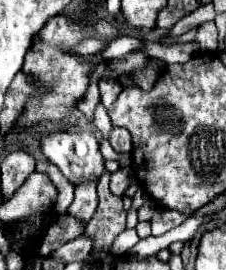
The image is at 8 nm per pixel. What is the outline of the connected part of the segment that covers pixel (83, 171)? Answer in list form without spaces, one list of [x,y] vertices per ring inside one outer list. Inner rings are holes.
[[[53,133],[41,137],[39,145],[43,155],[57,165],[73,185],[81,183],[83,179],[95,179],[106,171],[103,155],[99,153],[99,143],[93,133]]]

